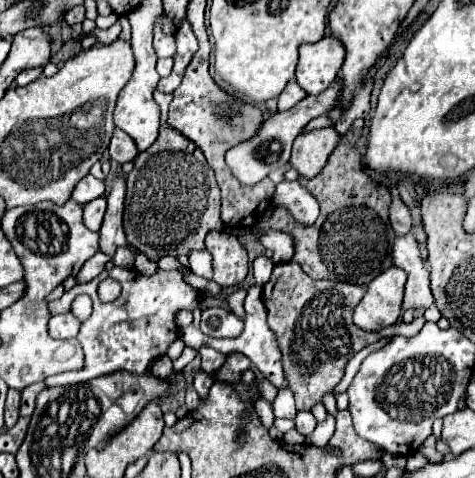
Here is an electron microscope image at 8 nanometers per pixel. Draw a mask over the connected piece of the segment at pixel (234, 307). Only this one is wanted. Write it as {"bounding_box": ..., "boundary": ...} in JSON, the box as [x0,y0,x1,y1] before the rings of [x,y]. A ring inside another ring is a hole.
{"bounding_box":[229,288,247,320],"boundary":[[[240,288],[237,289],[231,296],[229,296],[229,308],[231,312],[237,314],[237,318],[245,320],[245,310],[243,310],[244,298],[247,295],[247,290]]]}

